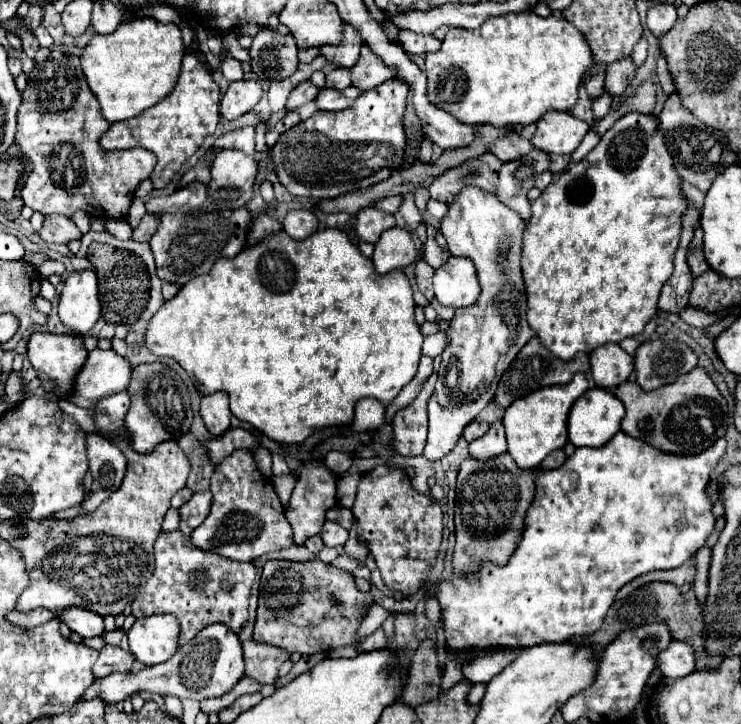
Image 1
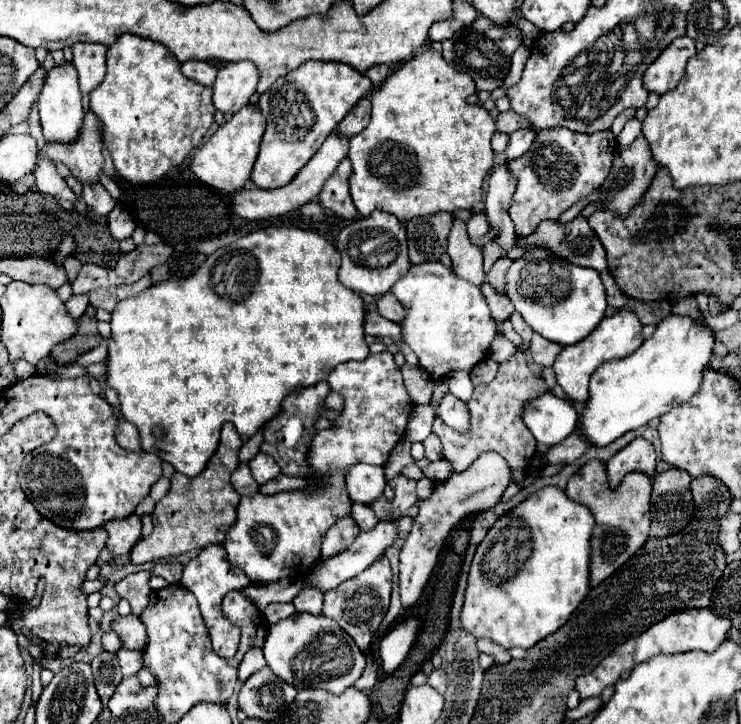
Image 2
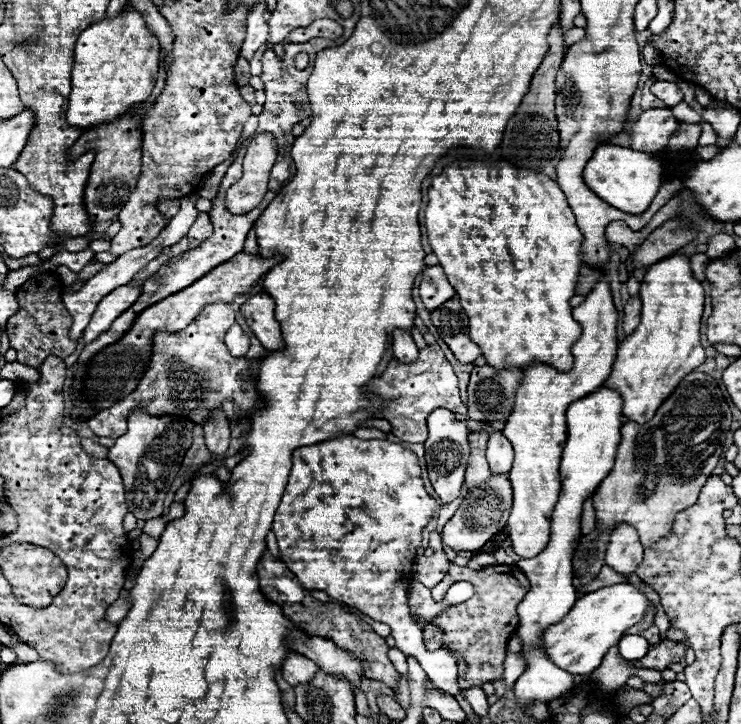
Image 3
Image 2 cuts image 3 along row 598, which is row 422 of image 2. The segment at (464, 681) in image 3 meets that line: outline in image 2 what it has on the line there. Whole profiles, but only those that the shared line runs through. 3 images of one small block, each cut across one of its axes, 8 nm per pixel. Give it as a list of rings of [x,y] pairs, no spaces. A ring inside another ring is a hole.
[[[516,350],[506,362],[500,364],[496,378],[490,384],[476,386],[474,394],[468,402],[468,412],[470,412],[470,432],[460,434],[452,430],[450,426],[444,426],[444,422],[438,418],[434,420],[432,432],[440,438],[442,442],[442,456],[446,462],[452,464],[452,472],[462,472],[466,470],[474,458],[478,458],[482,452],[494,450],[498,452],[510,466],[512,470],[512,482],[522,484],[524,478],[528,476],[528,466],[532,456],[536,454],[536,440],[530,434],[530,430],[524,426],[520,414],[524,402],[532,400],[534,394],[544,394],[548,392],[548,386],[542,378],[532,374],[532,370],[526,364],[524,352]]]

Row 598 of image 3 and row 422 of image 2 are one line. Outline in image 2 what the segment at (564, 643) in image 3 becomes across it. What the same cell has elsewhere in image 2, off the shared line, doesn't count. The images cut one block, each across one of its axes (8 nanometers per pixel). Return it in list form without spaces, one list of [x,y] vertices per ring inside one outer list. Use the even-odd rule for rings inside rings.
[[[670,314],[636,352],[604,362],[604,366],[594,370],[588,388],[590,398],[578,420],[578,434],[590,442],[590,446],[602,448],[628,430],[636,430],[670,412],[674,406],[684,404],[702,384],[704,370],[712,358],[712,346],[714,334],[704,322],[696,324],[688,316]]]

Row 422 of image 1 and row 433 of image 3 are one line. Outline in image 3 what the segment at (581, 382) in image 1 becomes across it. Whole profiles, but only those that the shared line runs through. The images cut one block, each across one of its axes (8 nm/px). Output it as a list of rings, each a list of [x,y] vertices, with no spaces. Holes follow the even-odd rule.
[[[604,274],[584,302],[572,310],[572,316],[582,326],[582,334],[572,346],[574,366],[568,372],[556,372],[550,364],[532,362],[522,368],[524,376],[514,396],[514,408],[502,434],[512,442],[516,458],[510,470],[514,488],[514,504],[508,520],[508,538],[520,558],[538,556],[550,540],[550,516],[560,494],[560,456],[566,442],[566,408],[598,390],[610,376],[612,360],[616,358],[616,322],[618,312],[612,302],[608,276]]]

